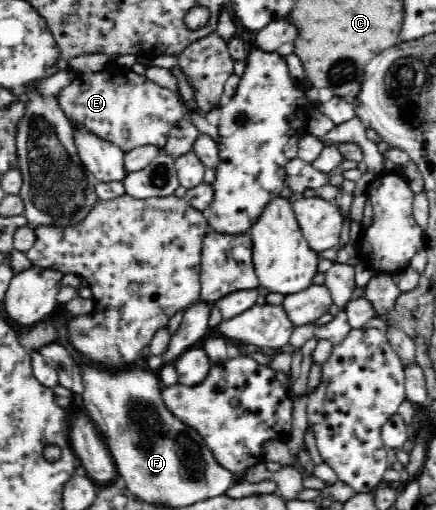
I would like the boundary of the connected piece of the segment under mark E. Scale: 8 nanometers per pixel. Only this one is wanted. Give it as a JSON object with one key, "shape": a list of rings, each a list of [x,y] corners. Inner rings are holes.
{"shape":[[[108,67],[99,73],[70,73],[74,79],[68,88],[63,89],[57,99],[69,120],[75,120],[91,132],[95,132],[99,138],[115,144],[123,153],[135,148],[151,145],[160,153],[168,153],[169,133],[181,119],[185,117],[185,107],[180,104],[176,93],[163,89],[152,83],[145,76],[131,72],[125,77],[116,76],[113,67]]]}

